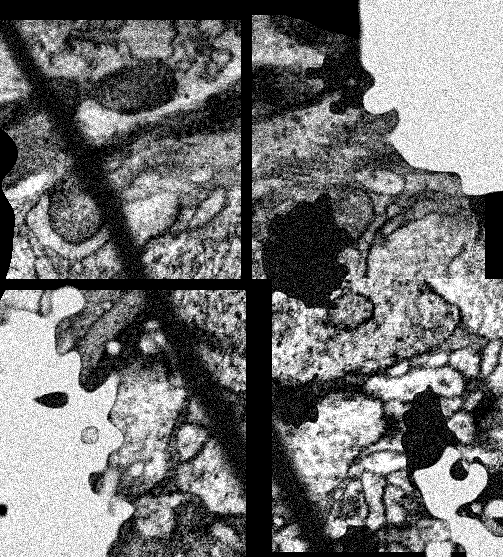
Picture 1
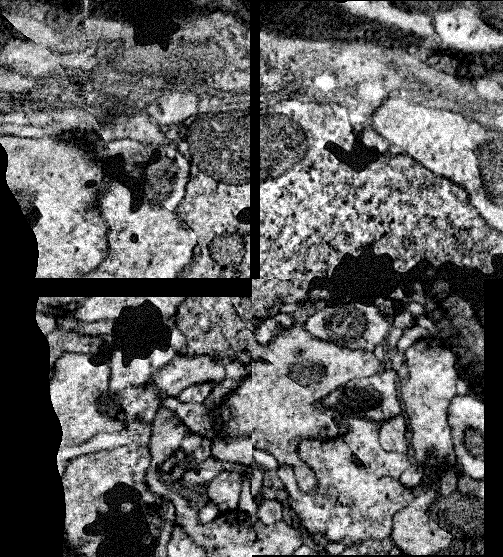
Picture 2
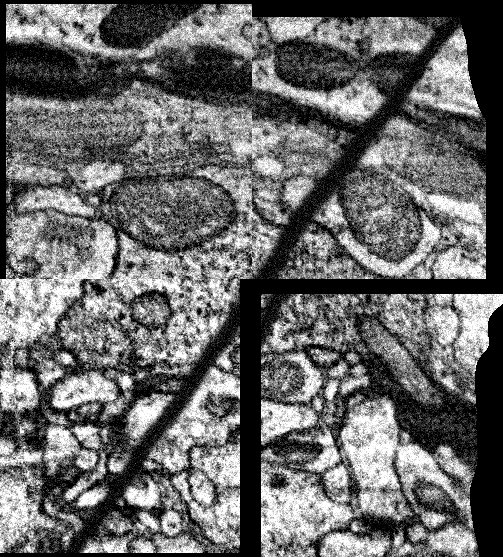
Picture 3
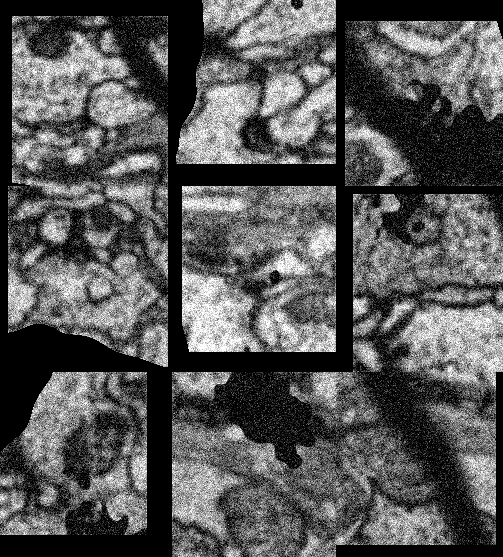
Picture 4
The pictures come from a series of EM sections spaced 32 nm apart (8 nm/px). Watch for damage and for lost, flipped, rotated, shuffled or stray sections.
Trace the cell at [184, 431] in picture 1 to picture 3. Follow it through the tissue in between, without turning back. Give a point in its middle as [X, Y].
[338, 481]

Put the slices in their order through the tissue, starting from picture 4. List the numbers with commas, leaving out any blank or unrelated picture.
4, 2, 3, 1

